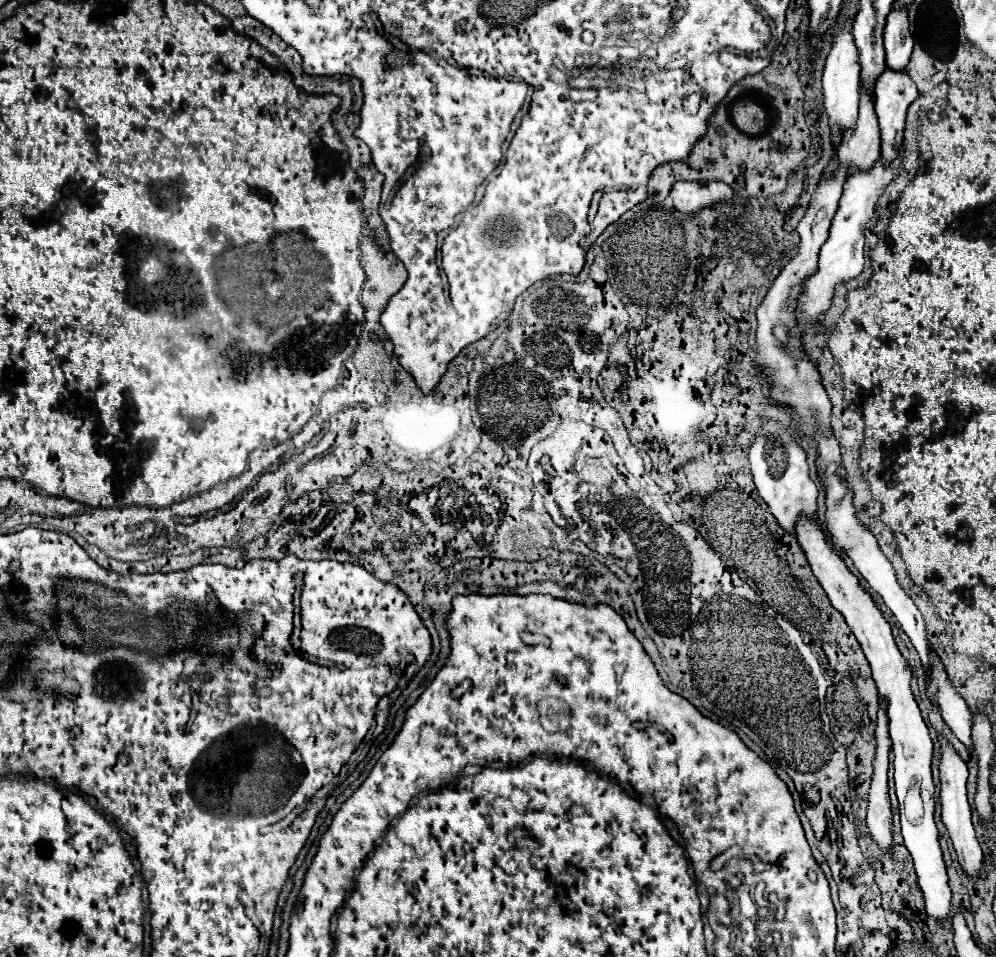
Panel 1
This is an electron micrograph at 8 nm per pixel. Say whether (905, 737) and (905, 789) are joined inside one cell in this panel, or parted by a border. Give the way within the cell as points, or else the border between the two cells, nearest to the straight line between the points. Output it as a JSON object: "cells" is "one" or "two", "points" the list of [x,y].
{"cells":"one","points":[[918,760]]}

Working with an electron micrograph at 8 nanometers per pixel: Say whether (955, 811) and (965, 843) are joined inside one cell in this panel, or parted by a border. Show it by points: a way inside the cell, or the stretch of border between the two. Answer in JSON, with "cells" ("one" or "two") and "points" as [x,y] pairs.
{"cells":"one","points":[[955,828]]}

